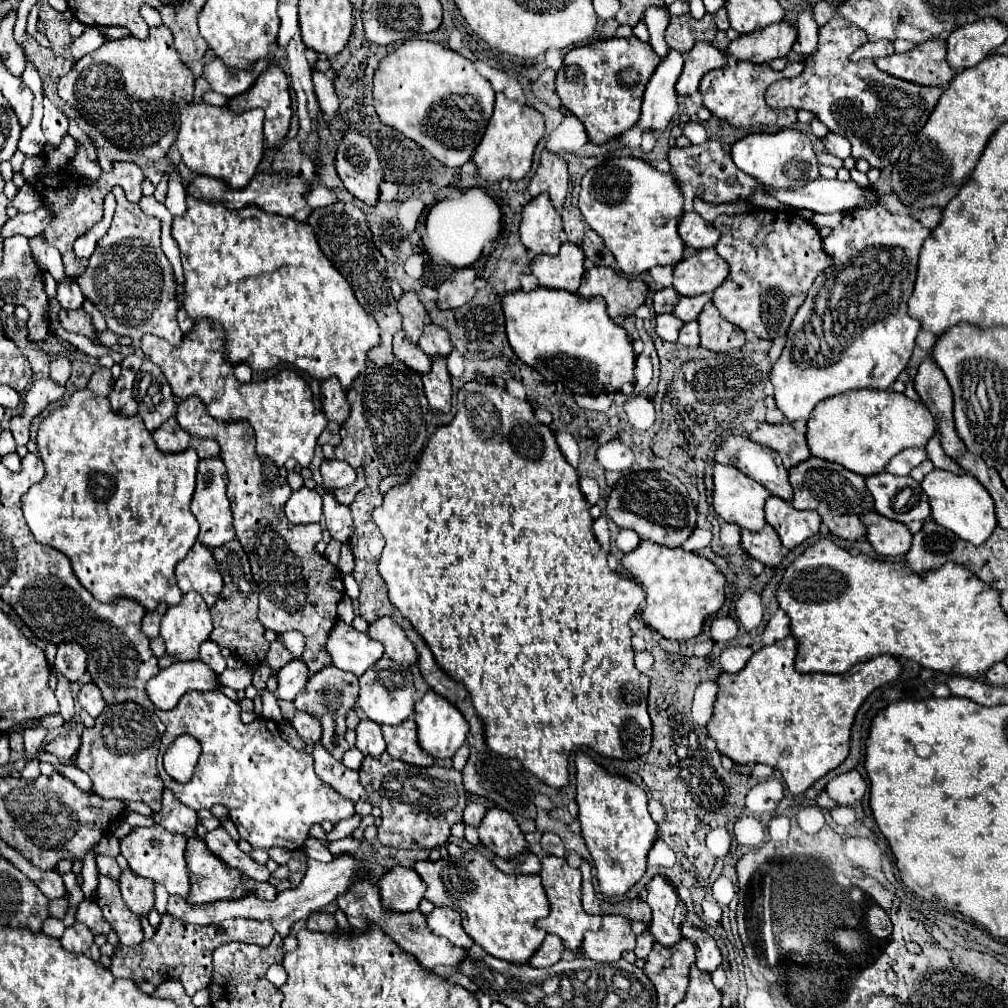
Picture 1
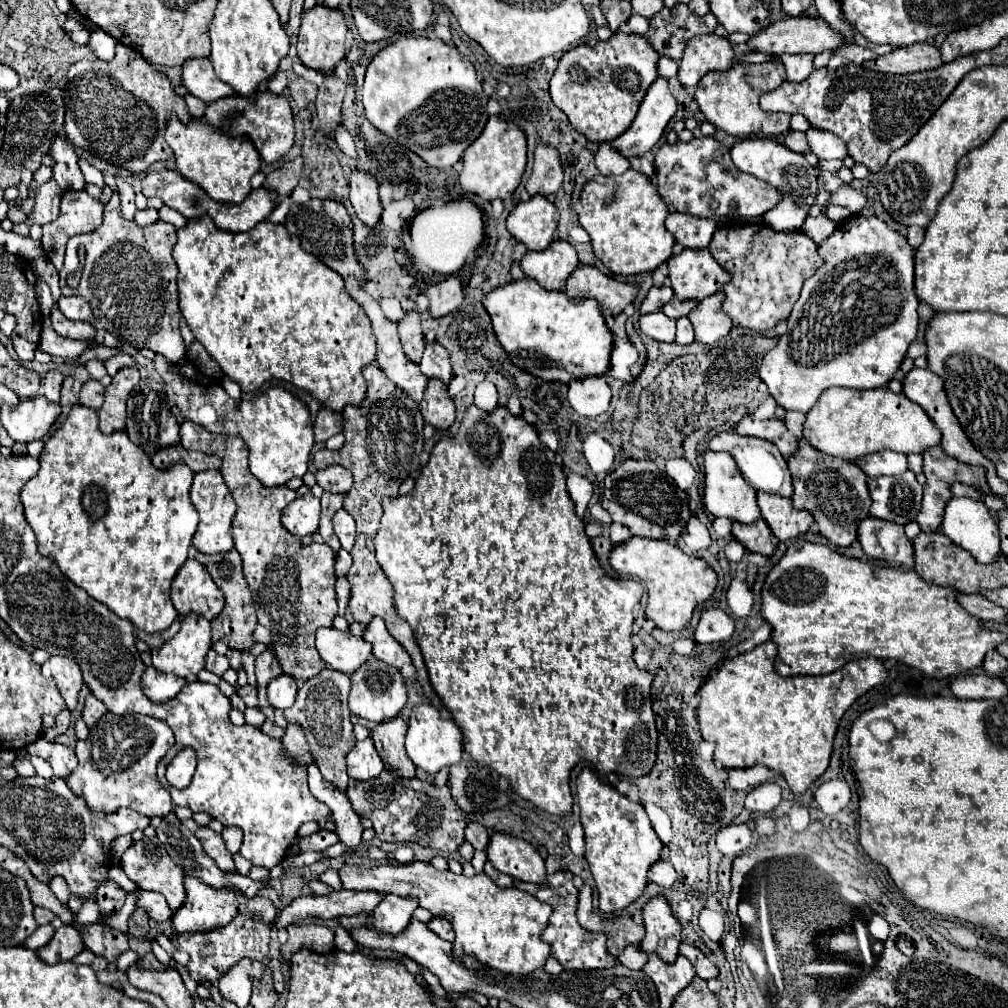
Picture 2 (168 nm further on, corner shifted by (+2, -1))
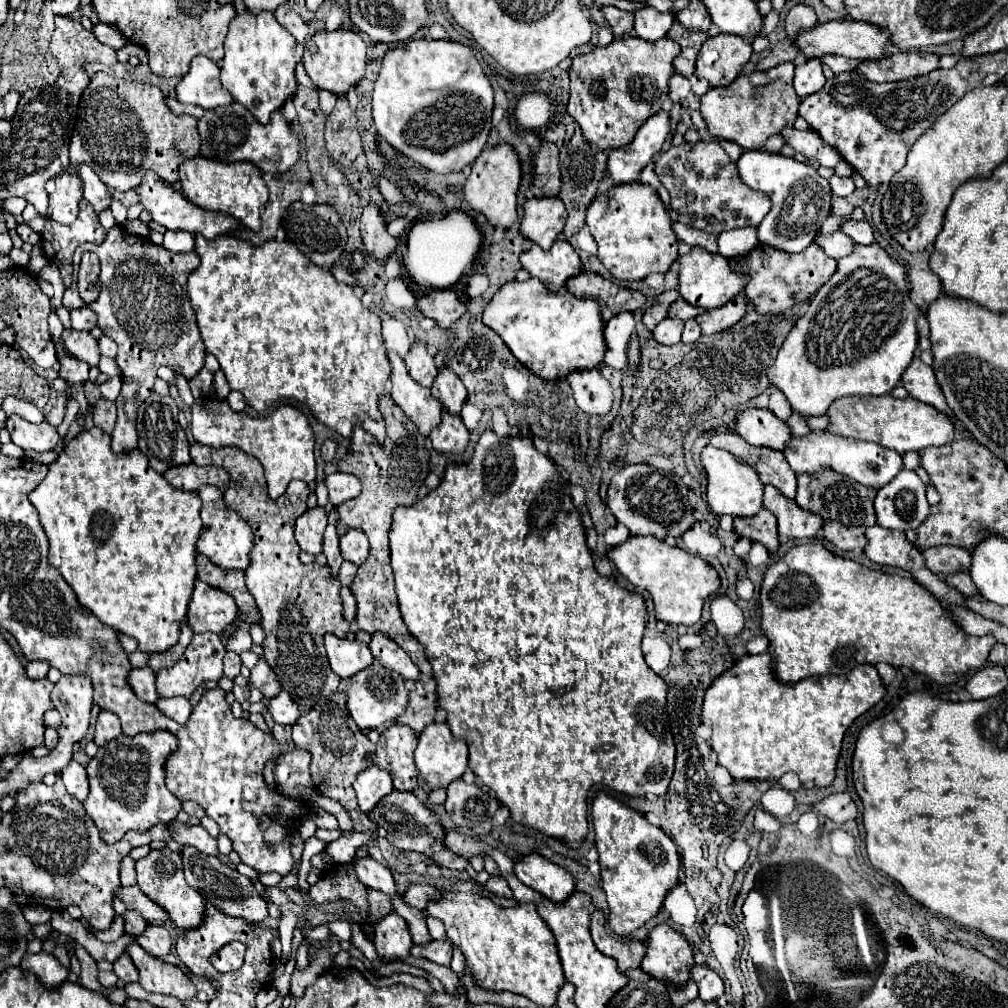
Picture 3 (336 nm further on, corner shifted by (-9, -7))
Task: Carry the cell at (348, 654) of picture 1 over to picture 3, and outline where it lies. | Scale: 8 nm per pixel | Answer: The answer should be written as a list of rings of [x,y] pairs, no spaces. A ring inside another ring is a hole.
[[[326,634],[324,646],[330,666],[340,678],[350,678],[374,662],[368,644],[362,644],[358,640],[346,640],[346,638],[342,640],[338,636]]]

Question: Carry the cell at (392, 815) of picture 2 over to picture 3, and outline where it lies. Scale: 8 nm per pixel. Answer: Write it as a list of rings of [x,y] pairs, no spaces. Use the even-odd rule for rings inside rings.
[[[392,790],[372,812],[368,812],[368,818],[388,830],[388,842],[400,850],[414,850],[422,852],[428,858],[432,858],[438,866],[450,868],[450,870],[466,870],[470,860],[464,860],[462,856],[454,856],[454,852],[448,852],[444,848],[444,826],[440,824],[440,818],[436,812],[432,812],[414,792],[400,792]]]

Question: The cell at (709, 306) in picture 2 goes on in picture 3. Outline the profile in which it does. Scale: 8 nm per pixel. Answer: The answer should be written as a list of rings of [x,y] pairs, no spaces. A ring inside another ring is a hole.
[[[740,292],[738,296],[734,296],[728,304],[716,308],[716,310],[706,310],[702,312],[696,322],[702,328],[702,334],[718,334],[724,332],[728,328],[732,328],[736,322],[740,322],[746,314],[746,296],[744,292]]]

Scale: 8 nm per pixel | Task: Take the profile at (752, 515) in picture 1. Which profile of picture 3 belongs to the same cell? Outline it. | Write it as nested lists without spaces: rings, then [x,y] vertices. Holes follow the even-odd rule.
[[[706,446],[702,450],[702,464],[708,474],[708,488],[706,488],[706,500],[718,516],[740,516],[740,518],[752,518],[756,512],[762,508],[762,494],[764,494],[764,484],[760,482],[758,474],[748,466],[742,464],[736,456],[732,456],[726,450],[718,450],[714,446]]]

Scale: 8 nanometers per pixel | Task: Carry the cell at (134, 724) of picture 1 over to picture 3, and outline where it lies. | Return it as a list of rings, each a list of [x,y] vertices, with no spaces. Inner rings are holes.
[[[156,730],[156,732],[140,732],[140,736],[124,736],[120,734],[116,740],[108,742],[104,748],[98,750],[98,754],[88,764],[88,778],[90,778],[90,794],[84,800],[84,808],[88,816],[96,822],[100,836],[104,842],[112,844],[120,840],[128,830],[148,830],[154,824],[168,824],[176,818],[176,814],[182,810],[182,802],[168,792],[164,784],[164,760],[168,760],[168,752],[176,750],[176,736],[168,730]]]

